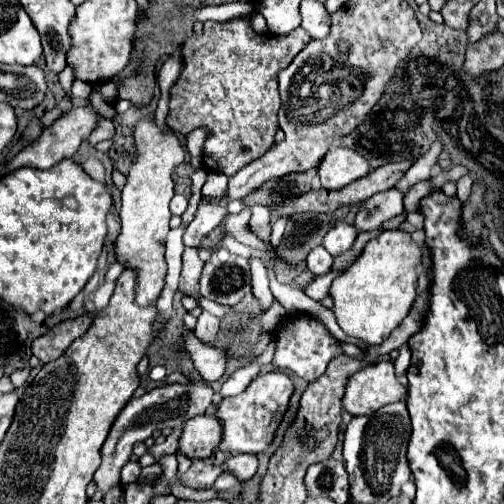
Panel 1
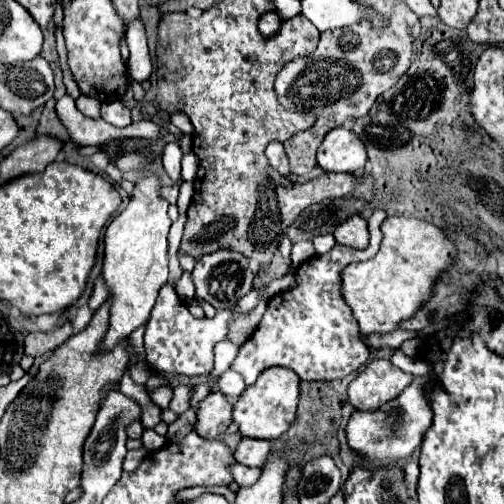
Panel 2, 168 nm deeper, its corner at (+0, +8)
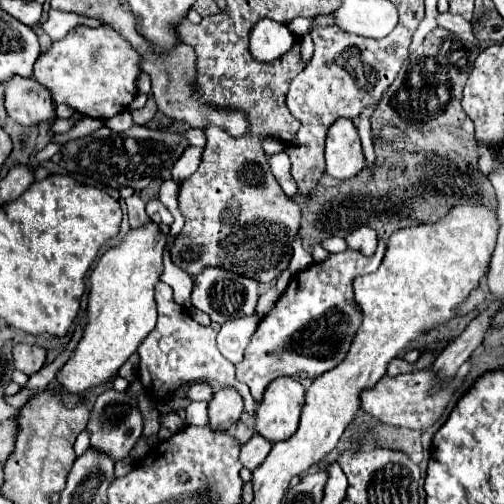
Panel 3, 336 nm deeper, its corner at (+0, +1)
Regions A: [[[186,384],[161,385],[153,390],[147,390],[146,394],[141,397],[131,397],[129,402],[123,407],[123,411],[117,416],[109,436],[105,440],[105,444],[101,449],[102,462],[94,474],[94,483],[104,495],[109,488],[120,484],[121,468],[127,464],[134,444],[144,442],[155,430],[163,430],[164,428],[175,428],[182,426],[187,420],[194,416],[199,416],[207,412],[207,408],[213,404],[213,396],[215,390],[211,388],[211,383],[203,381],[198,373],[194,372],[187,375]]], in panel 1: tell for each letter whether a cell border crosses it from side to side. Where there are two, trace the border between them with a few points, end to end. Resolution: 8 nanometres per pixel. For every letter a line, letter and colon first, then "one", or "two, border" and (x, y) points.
A: one

